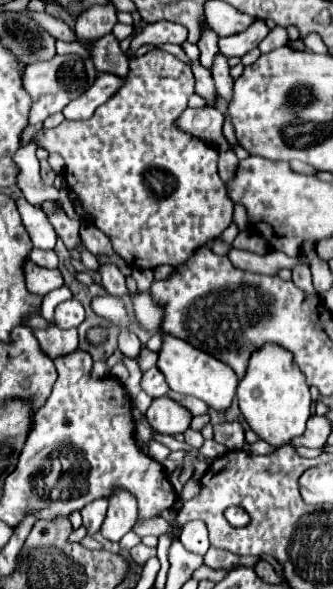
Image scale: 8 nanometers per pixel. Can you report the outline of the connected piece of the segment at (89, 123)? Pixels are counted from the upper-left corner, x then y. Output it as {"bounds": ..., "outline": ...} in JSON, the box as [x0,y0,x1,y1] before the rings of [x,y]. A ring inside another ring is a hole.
{"bounds":[35,50,233,266],"outline":[[[151,50],[129,64],[131,70],[125,76],[125,86],[111,100],[99,106],[89,120],[63,120],[57,128],[41,128],[35,138],[39,146],[63,156],[67,186],[77,192],[89,212],[89,220],[111,238],[113,250],[129,266],[179,266],[187,262],[197,248],[209,240],[215,240],[231,224],[233,202],[229,200],[225,184],[217,174],[217,150],[211,144],[181,132],[173,124],[175,118],[187,108],[187,100],[195,88],[191,68],[163,50]]]}

